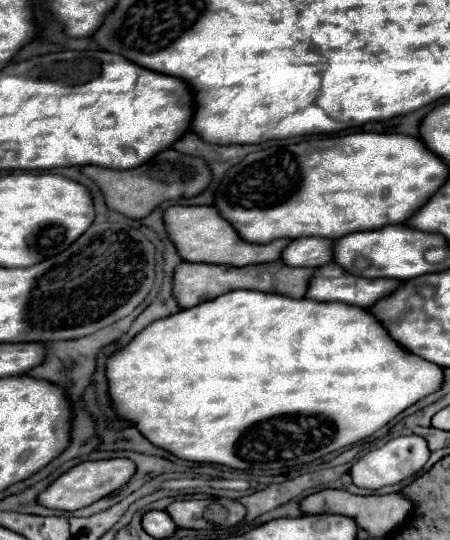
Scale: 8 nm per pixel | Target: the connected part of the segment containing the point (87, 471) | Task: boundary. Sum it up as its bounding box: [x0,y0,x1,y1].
[37,458,135,512]

